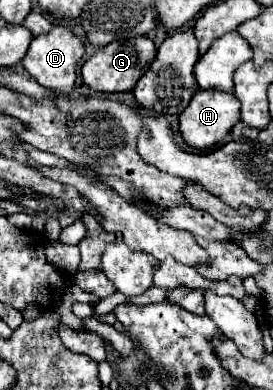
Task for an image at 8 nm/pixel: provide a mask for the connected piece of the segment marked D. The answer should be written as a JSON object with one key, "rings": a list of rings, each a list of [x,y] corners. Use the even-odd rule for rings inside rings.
{"rings":[[[55,25],[51,27],[49,33],[43,33],[39,37],[35,37],[29,45],[27,55],[23,57],[23,67],[25,71],[35,77],[39,81],[39,85],[43,87],[51,87],[59,93],[71,93],[75,87],[75,69],[77,69],[77,61],[85,55],[85,43],[83,37],[75,35],[71,29]]]}

